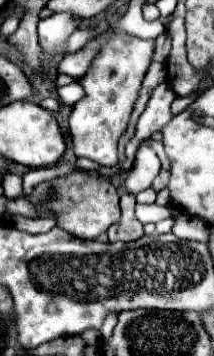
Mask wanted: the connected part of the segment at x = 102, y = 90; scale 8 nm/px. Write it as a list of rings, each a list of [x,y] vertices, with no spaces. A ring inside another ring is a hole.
[[[110,32],[104,40],[88,72],[78,78],[86,96],[72,106],[70,114],[70,136],[78,158],[90,158],[102,166],[114,166],[118,162],[118,140],[128,128],[152,54],[154,40],[142,40],[122,32]]]

